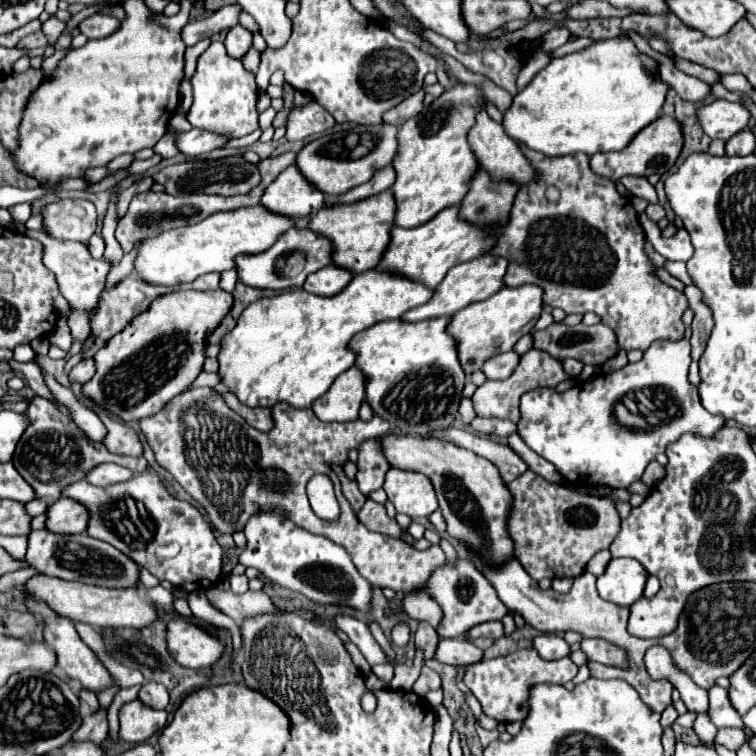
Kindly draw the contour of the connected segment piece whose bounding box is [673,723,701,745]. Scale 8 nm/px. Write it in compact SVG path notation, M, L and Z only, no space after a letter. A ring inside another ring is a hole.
M675 723L675 725L673 725L673 731L675 731L677 739L681 739L681 741L685 741L685 743L691 743L691 745L701 743L701 739L695 735L693 729L683 729L683 727L679 727L679 725Z

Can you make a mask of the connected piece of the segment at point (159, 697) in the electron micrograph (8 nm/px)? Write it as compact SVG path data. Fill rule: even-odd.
M145 683L137 695L137 699L153 709L165 709L169 703L169 693L161 683Z

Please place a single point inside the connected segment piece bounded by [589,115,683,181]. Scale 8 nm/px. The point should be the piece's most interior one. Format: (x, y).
(655, 150)

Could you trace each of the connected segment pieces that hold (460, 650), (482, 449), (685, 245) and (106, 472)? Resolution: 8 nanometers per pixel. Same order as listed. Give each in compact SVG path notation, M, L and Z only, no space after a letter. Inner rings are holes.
M441 639L435 651L435 659L441 663L451 663L459 667L467 667L479 663L483 659L483 651L475 647L471 641L461 639Z
M447 429L447 431L441 431L441 433L433 433L433 437L439 437L439 439L445 439L445 441L451 441L459 447L465 447L465 449L471 449L473 453L489 459L501 473L501 479L505 483L517 479L519 475L525 473L527 465L505 445L505 443L495 443L491 441L489 437L483 437L483 435L473 435L469 431L463 431L463 429Z
M645 212L639 215L639 221L645 229L647 239L655 247L655 251L659 251L665 259L671 261L687 261L693 255L693 245L689 241L689 235L683 227L677 227L677 233L669 239L664 239L661 236L661 229L651 219L649 219Z
M101 463L101 465L95 465L87 475L85 479L93 485L99 485L99 487L105 487L109 483L119 483L119 481L125 481L125 479L131 479L133 473L121 465L115 465L115 463Z

